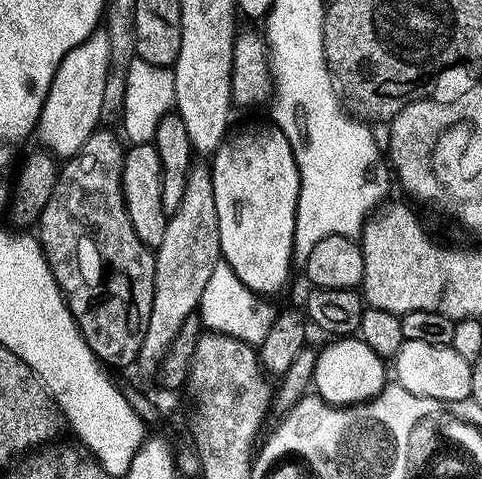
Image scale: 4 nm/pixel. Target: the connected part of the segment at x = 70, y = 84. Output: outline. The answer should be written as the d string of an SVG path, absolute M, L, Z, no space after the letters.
M103 29L77 44L60 61L44 99L35 130L42 145L59 159L68 159L90 138L102 120L104 84L110 69L110 43Z

